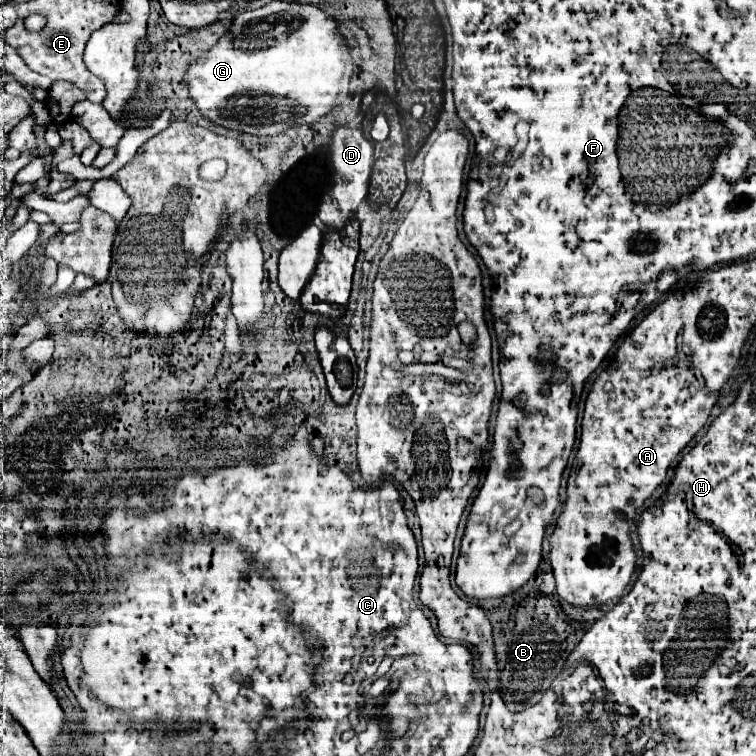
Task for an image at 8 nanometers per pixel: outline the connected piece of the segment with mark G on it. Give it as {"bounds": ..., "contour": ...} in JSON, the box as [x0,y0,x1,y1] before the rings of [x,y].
{"bounds":[184,1,352,135],"contour":[[[272,1],[260,9],[242,11],[218,43],[188,67],[184,81],[204,119],[240,133],[280,135],[292,125],[314,123],[340,105],[348,97],[352,67],[350,49],[338,35],[334,19],[316,5]]]}

